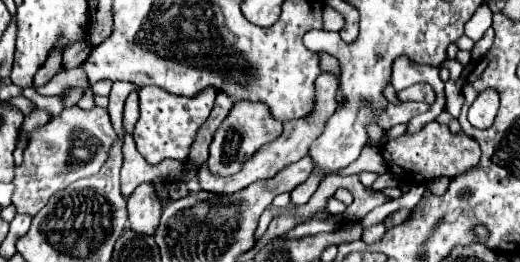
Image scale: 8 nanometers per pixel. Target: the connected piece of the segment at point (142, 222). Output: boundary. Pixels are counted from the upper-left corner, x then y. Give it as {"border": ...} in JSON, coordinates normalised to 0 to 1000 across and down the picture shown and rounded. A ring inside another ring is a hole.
{"border":[[[273,698],[246,752],[246,836],[254,882],[273,897],[296,897],[304,836],[312,821],[312,775],[296,729],[292,698]]]}

